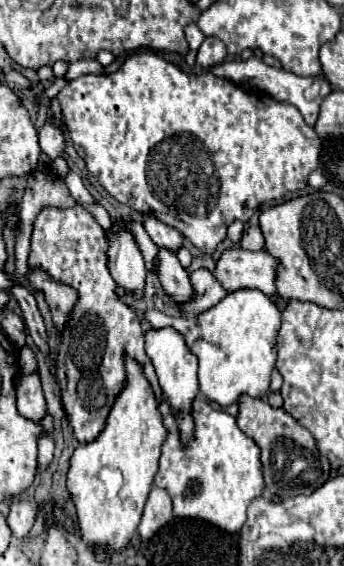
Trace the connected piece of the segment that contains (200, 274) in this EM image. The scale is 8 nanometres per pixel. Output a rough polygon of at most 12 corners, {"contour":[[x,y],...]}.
{"contour":[[208,269],[190,273],[192,301],[182,313],[202,313],[228,291]]}

